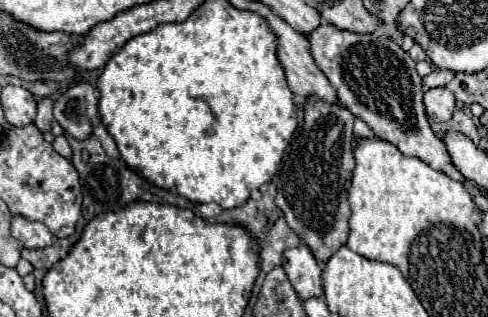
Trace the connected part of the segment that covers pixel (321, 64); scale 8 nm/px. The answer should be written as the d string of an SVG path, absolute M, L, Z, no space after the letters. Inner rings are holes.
M324 24L308 34L308 44L316 66L336 88L338 102L356 118L362 118L378 138L394 144L406 156L424 160L434 170L440 170L454 180L464 180L464 176L452 166L442 140L430 130L422 102L422 78L414 68L416 62L396 40L382 30L374 34L354 34Z

